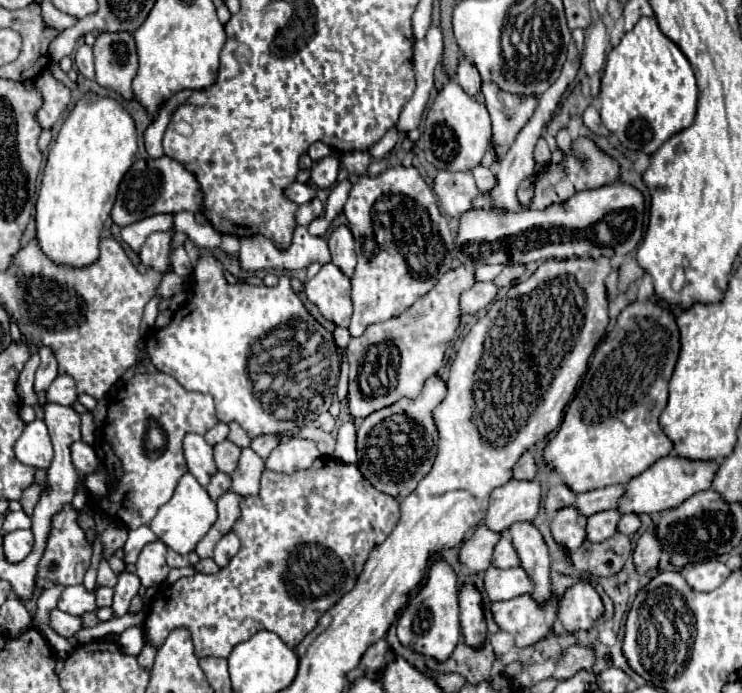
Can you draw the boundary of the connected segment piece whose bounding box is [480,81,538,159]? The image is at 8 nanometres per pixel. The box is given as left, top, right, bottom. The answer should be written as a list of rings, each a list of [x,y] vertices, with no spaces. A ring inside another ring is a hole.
[[[484,81],[480,93],[484,95],[484,105],[492,117],[492,137],[500,145],[498,159],[502,159],[518,131],[538,107],[538,97],[514,97],[514,93],[502,93],[494,81]]]

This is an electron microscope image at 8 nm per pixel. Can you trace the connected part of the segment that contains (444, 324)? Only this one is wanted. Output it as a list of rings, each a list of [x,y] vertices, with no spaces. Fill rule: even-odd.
[[[466,267],[452,269],[444,273],[434,289],[420,297],[406,313],[392,317],[384,323],[374,323],[362,333],[362,337],[352,337],[346,347],[346,359],[350,367],[350,387],[348,387],[348,409],[354,419],[366,419],[370,413],[396,403],[400,397],[414,399],[428,377],[436,375],[442,367],[446,345],[452,341],[458,323],[460,307],[458,297],[462,291],[474,285],[474,273]],[[368,375],[374,375],[380,389],[368,389]]]

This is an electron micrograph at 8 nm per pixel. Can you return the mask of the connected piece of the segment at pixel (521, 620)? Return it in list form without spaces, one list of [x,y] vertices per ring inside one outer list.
[[[528,593],[526,595],[520,595],[520,597],[514,597],[510,601],[498,601],[498,603],[492,603],[492,617],[496,621],[496,625],[510,633],[514,637],[514,643],[518,647],[528,647],[528,645],[534,645],[538,643],[540,639],[544,639],[552,627],[546,623],[546,607],[538,605]]]

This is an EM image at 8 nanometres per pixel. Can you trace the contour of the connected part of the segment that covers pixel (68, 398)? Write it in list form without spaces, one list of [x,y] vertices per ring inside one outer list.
[[[58,375],[46,389],[46,401],[58,405],[72,405],[76,401],[76,385],[70,375]]]

